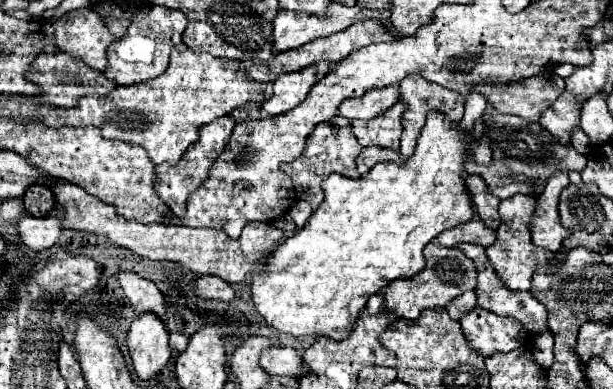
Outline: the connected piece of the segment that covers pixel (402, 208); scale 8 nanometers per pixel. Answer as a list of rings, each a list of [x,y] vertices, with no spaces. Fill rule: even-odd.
[[[431,109],[427,111],[427,121],[421,129],[413,155],[403,159],[403,163],[377,163],[367,175],[357,179],[343,177],[339,173],[329,175],[329,179],[323,181],[325,199],[319,209],[293,237],[289,237],[271,253],[265,271],[253,275],[253,301],[265,321],[271,327],[295,337],[325,335],[335,341],[345,339],[355,327],[359,313],[371,295],[375,295],[393,279],[419,273],[425,267],[425,245],[441,231],[471,221],[475,205],[473,195],[465,185],[465,163],[475,161],[479,165],[489,165],[493,161],[491,137],[487,133],[489,129],[491,125],[485,125],[483,135],[475,139],[473,133],[461,131],[459,125],[453,125],[445,113]]]

